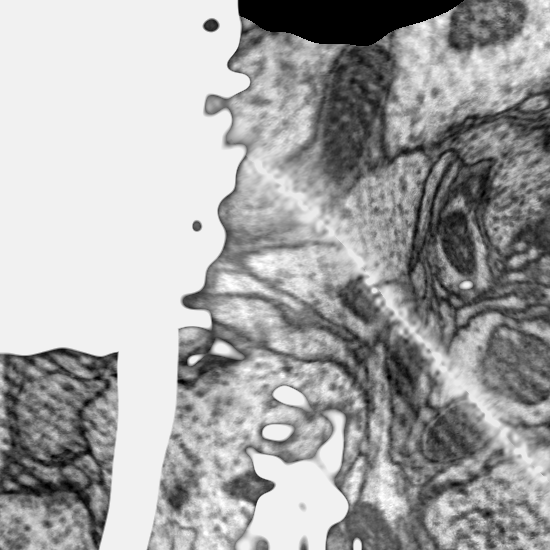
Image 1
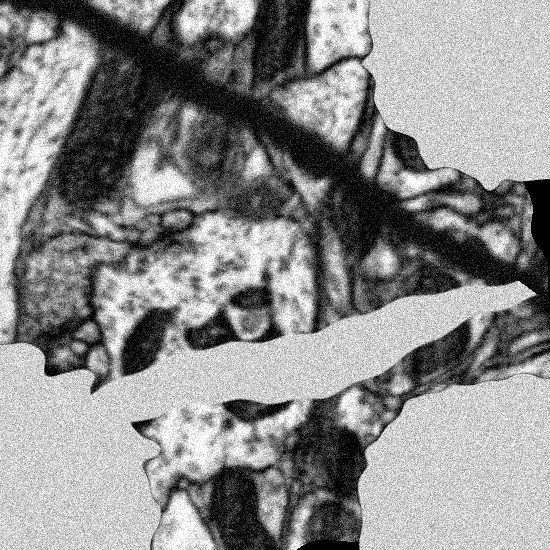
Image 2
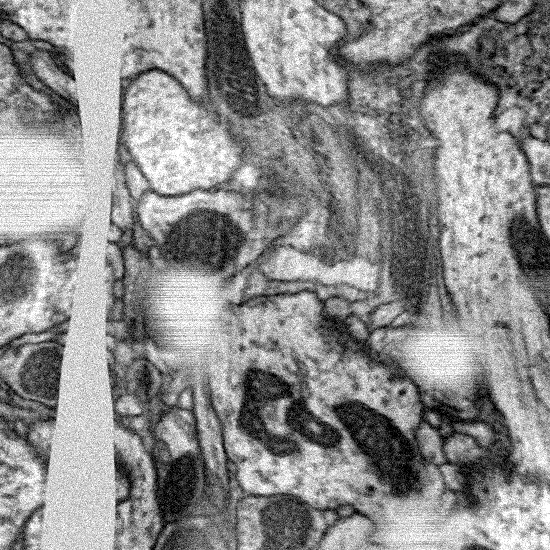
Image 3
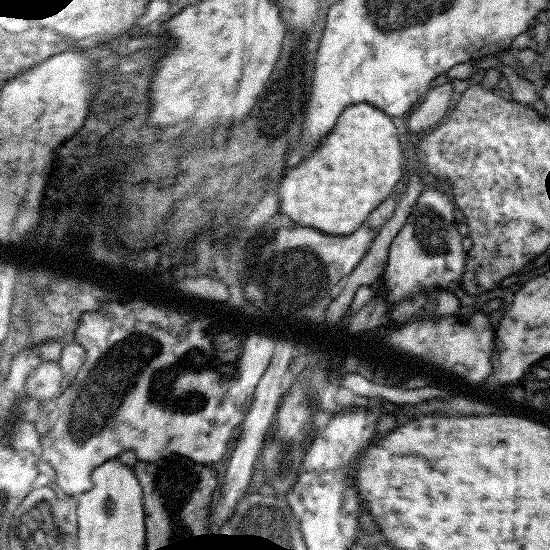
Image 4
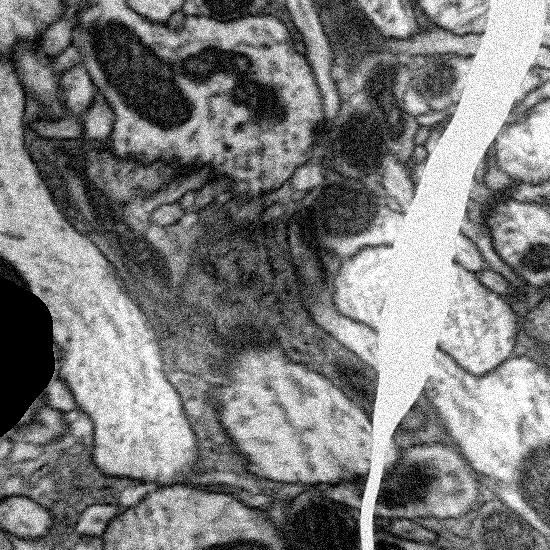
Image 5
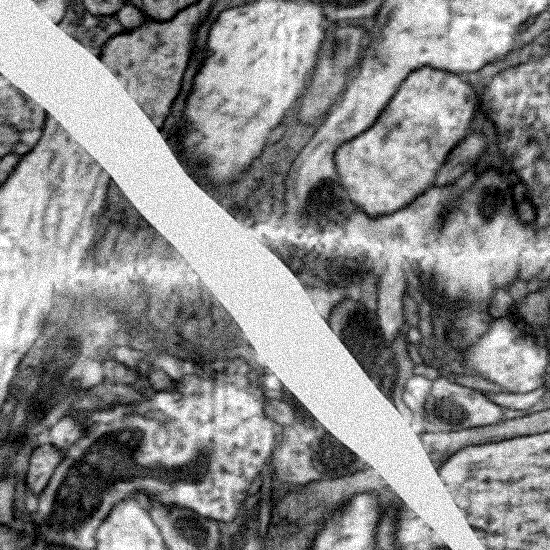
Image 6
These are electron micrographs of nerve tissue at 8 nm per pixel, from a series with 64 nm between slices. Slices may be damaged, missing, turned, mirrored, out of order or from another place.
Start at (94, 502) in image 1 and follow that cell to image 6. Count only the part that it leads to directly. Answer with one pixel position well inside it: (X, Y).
(66, 431)

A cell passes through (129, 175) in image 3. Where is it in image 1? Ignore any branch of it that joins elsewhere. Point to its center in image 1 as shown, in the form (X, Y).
(417, 286)

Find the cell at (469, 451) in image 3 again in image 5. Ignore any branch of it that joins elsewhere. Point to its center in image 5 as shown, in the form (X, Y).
(76, 91)

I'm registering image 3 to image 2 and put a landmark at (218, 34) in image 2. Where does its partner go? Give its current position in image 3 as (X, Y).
(289, 85)

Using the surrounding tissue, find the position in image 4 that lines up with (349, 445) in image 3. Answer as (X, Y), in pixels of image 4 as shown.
(141, 382)

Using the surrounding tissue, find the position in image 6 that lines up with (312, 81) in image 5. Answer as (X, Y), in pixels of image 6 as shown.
(261, 460)

